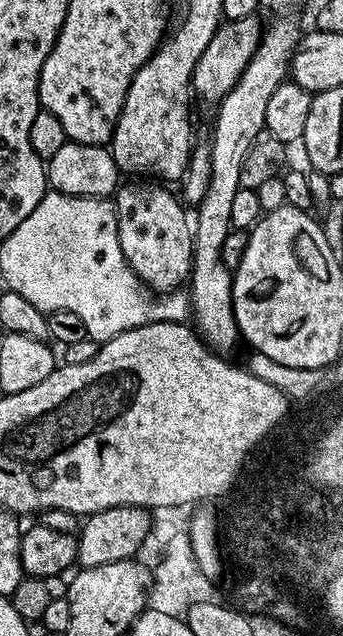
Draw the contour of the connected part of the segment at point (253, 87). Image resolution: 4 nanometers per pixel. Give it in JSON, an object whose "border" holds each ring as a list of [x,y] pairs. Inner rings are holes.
{"border":[[[279,19],[271,28],[262,32],[259,47],[253,53],[249,65],[241,73],[237,85],[219,102],[215,115],[215,128],[211,131],[211,180],[207,192],[197,205],[199,216],[193,219],[194,251],[189,276],[189,298],[193,327],[200,339],[216,353],[228,353],[240,346],[239,326],[233,313],[231,300],[232,268],[223,263],[223,246],[233,228],[229,213],[233,209],[233,193],[240,189],[239,174],[245,165],[245,153],[253,141],[265,130],[265,108],[273,89],[288,78],[291,57],[299,45],[301,30],[287,19]]]}

